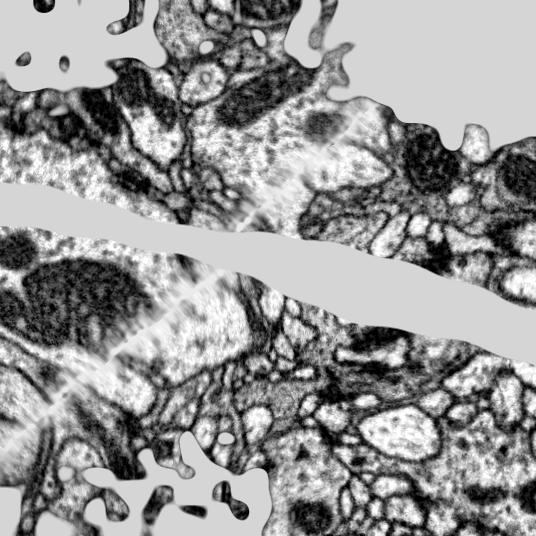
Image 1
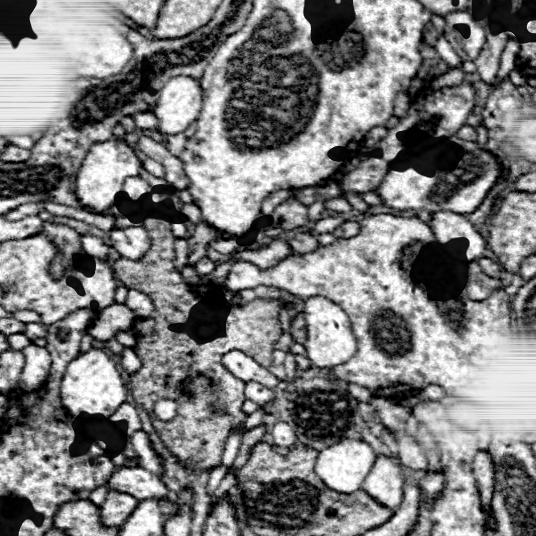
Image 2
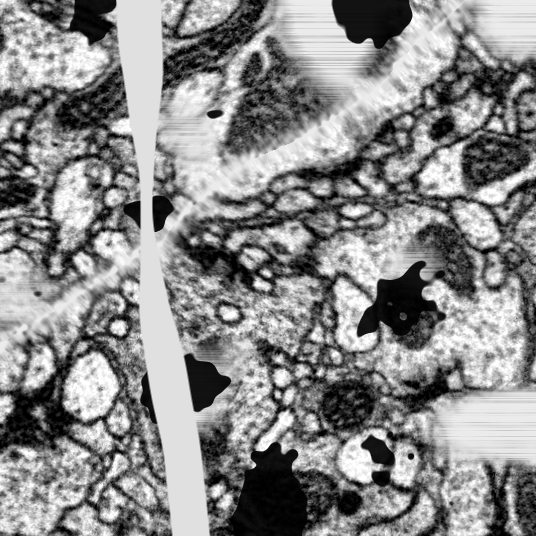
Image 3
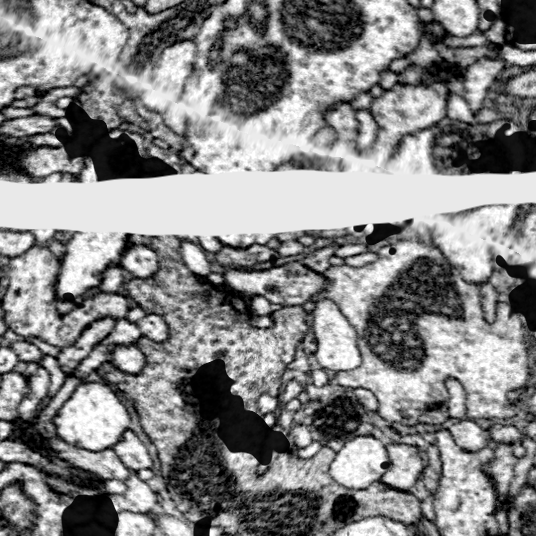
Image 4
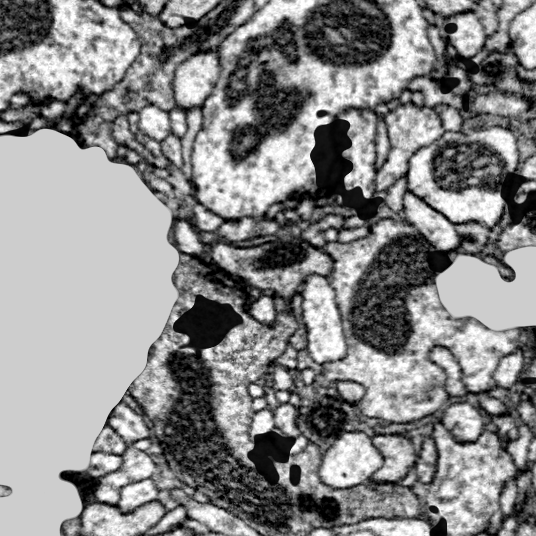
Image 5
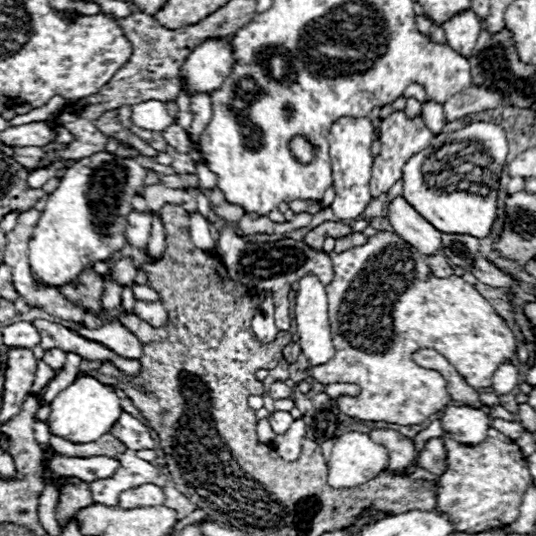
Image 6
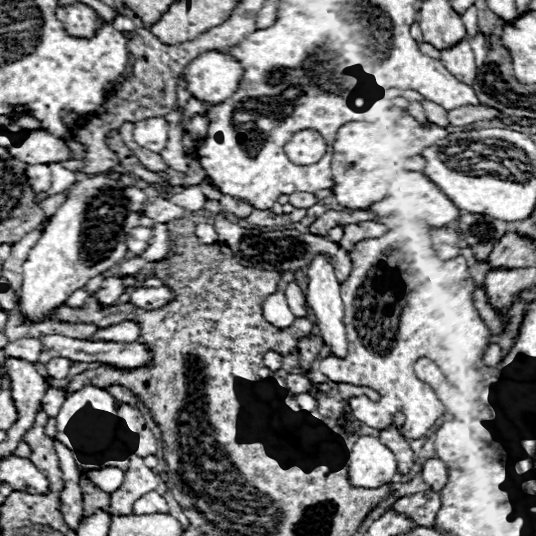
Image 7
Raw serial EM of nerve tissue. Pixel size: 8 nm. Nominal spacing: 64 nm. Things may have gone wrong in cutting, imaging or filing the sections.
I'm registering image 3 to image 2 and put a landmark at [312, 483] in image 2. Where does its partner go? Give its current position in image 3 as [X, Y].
[331, 477]

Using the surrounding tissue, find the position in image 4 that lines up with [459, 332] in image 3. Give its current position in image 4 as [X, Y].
[457, 365]

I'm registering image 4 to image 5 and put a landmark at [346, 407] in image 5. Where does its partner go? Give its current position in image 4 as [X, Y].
[359, 409]

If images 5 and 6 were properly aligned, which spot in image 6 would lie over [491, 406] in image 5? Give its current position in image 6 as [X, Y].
[492, 405]

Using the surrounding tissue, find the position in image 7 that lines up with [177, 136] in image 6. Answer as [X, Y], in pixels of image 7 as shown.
[178, 155]

